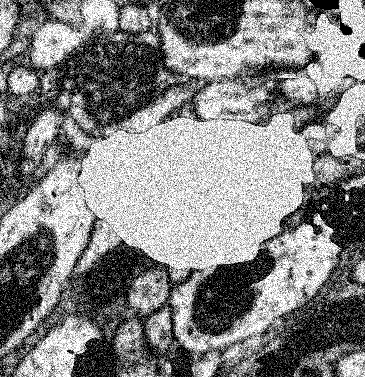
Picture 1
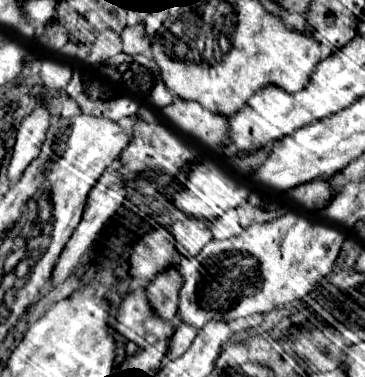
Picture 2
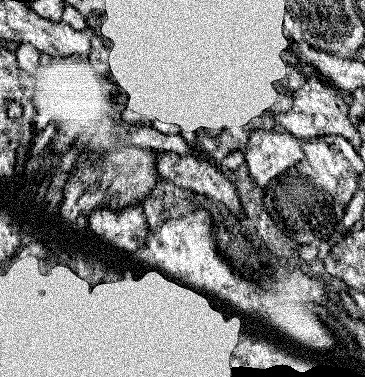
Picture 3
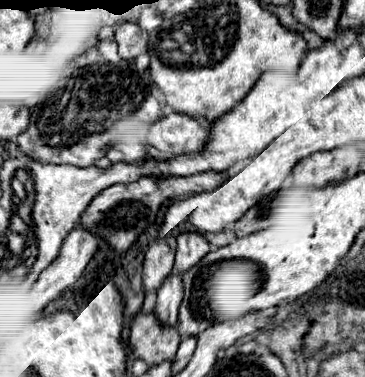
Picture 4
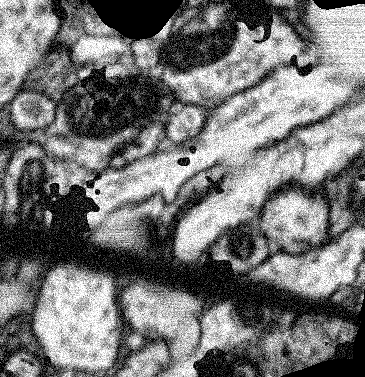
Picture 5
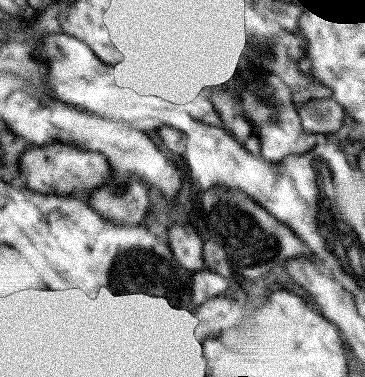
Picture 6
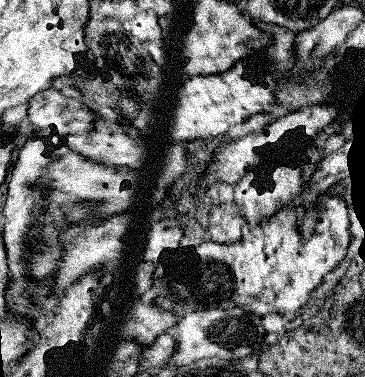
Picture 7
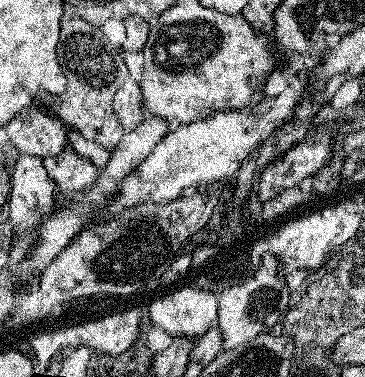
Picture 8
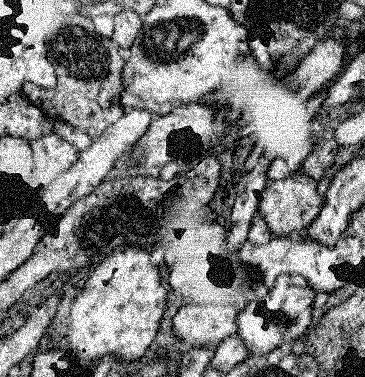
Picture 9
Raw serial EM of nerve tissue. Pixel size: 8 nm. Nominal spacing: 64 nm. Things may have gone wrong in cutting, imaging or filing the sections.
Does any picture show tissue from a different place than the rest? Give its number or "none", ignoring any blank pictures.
3

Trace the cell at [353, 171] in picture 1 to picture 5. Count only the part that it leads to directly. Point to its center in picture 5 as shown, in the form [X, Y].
[295, 226]

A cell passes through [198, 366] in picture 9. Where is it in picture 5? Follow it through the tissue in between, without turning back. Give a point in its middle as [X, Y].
[137, 376]

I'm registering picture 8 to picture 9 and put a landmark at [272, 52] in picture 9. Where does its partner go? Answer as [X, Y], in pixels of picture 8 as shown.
[285, 66]

